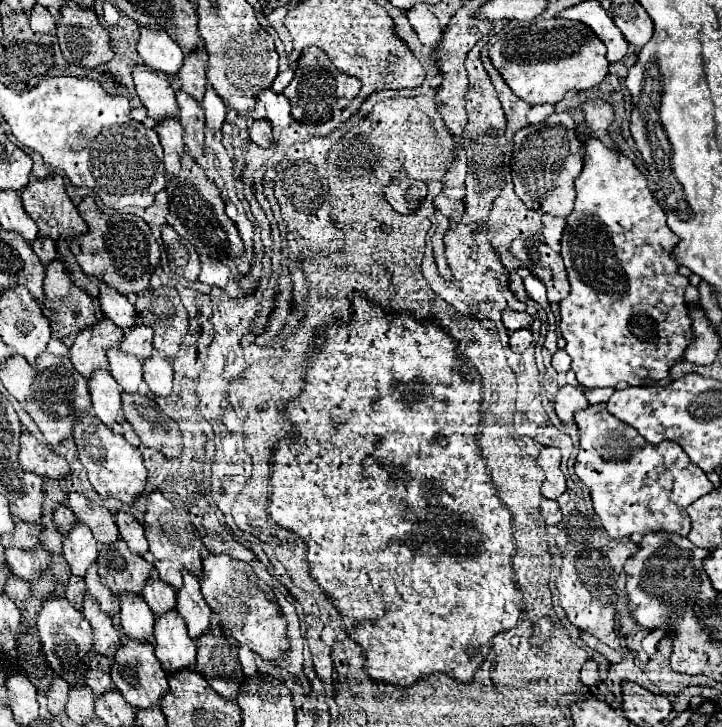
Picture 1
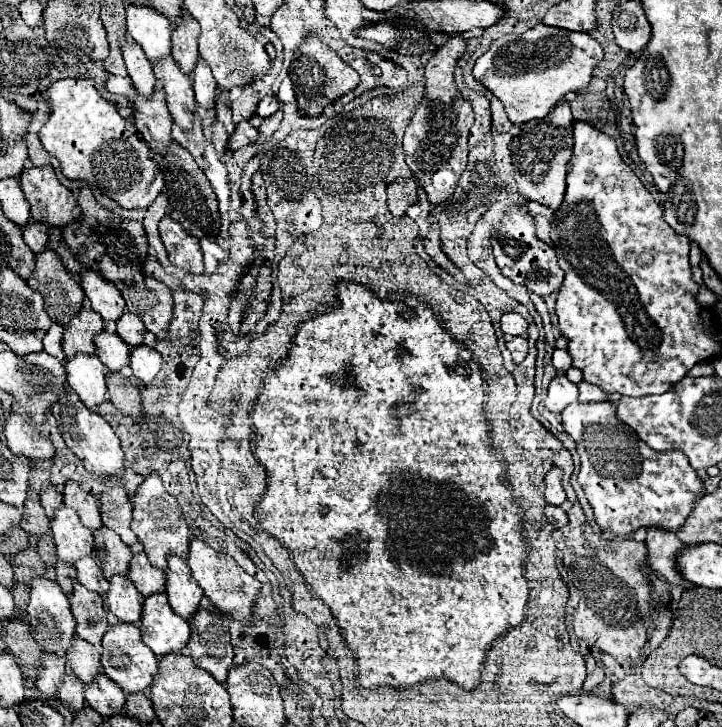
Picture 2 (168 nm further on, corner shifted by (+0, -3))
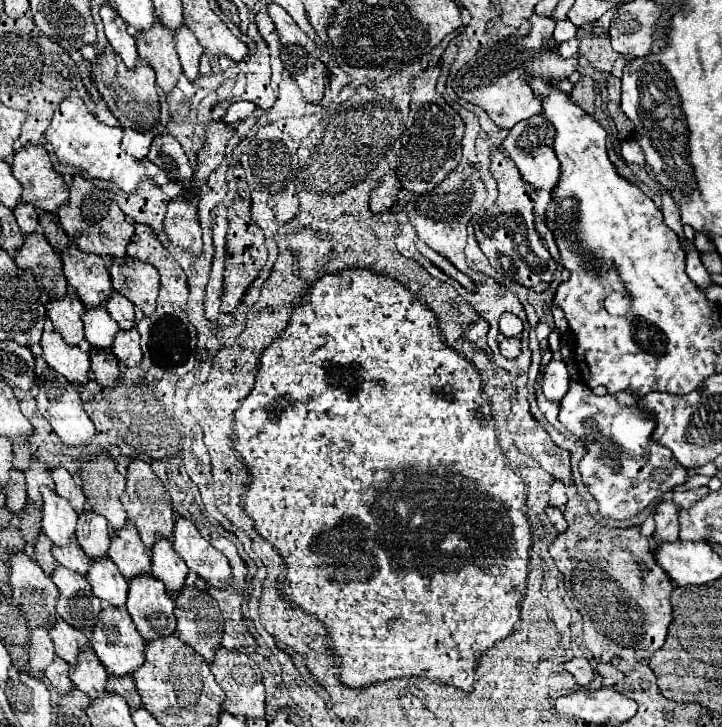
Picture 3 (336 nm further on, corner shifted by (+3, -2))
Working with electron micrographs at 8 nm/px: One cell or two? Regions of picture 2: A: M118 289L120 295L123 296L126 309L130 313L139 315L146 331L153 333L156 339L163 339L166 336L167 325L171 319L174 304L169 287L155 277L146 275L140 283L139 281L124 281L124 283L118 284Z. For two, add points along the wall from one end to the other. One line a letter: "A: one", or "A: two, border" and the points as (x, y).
A: one

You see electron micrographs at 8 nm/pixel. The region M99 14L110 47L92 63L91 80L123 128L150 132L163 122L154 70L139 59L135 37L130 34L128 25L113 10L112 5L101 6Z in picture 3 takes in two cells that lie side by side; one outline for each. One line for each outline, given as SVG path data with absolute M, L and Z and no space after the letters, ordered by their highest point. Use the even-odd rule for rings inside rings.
M110 4L101 6L99 14L110 47L116 51L121 62L124 62L129 70L136 68L139 59L137 44L126 22Z
M108 47L103 56L97 57L92 63L91 80L97 87L100 97L104 99L110 112L118 118L123 128L150 132L159 126L163 122L163 117L160 111L156 77L151 66L138 59L136 68L129 70L112 47Z

